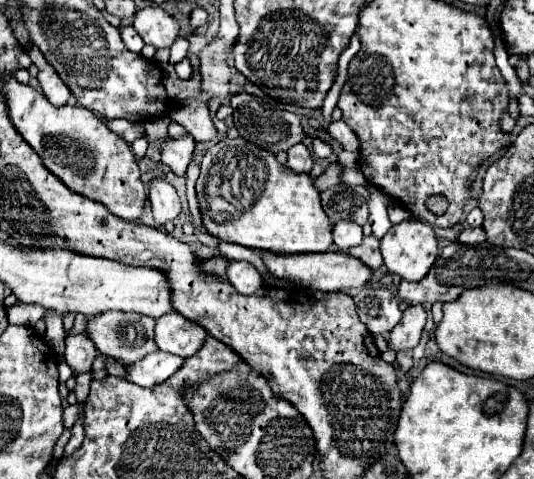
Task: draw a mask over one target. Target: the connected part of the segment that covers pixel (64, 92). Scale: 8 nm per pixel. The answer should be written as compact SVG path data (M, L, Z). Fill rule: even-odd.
M30 45L28 55L32 57L34 65L38 67L38 81L40 81L40 87L42 87L44 95L48 97L48 101L54 107L64 107L68 103L68 99L72 97L70 89L62 83L60 75L46 63L44 55L40 53L40 49L34 49L34 45Z

